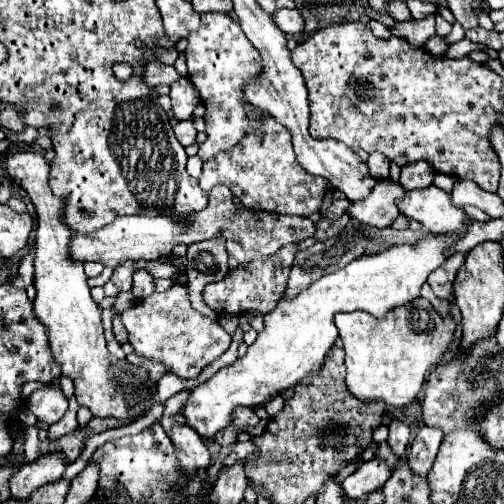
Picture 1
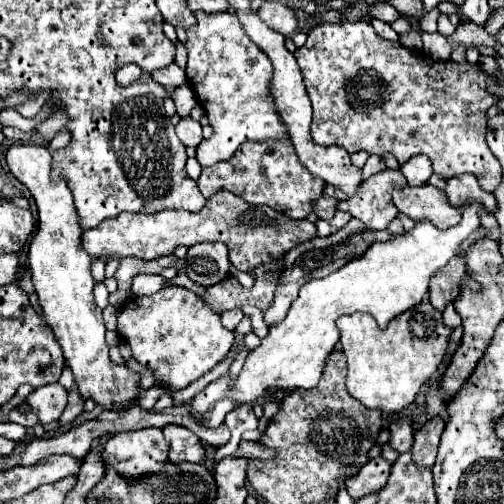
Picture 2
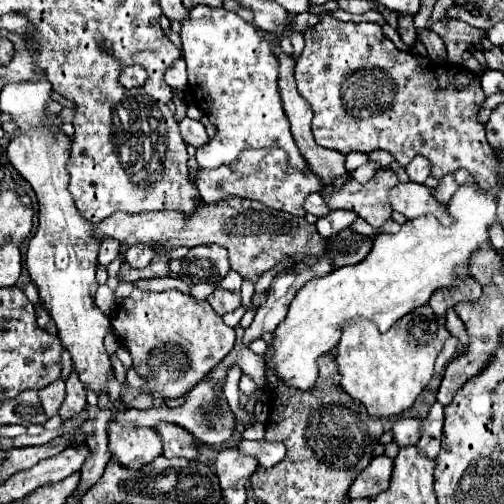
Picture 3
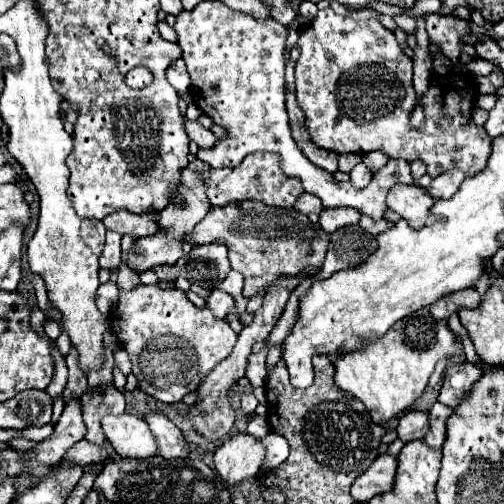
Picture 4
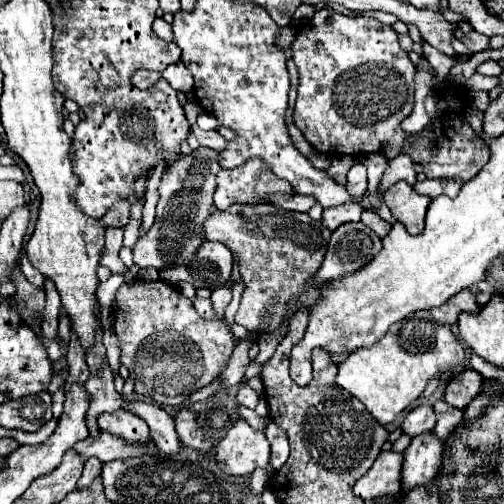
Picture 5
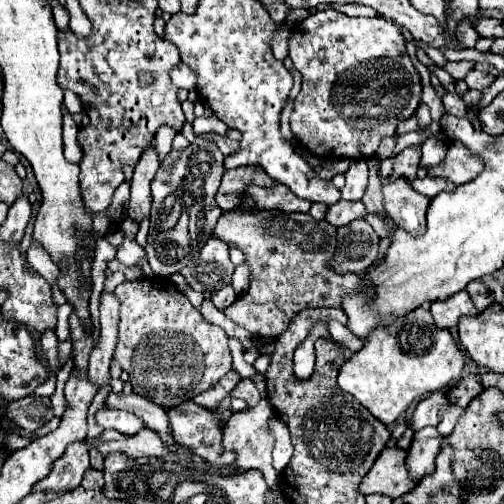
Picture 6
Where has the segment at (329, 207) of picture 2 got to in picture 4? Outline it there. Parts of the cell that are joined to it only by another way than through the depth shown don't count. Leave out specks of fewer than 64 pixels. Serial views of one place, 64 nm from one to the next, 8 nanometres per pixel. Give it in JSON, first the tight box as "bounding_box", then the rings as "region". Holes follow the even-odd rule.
{"bounding_box":[294,194,324,214],"region":[[[302,194],[302,196],[296,200],[294,208],[296,208],[298,212],[302,212],[302,214],[312,214],[312,212],[320,214],[320,212],[324,210],[324,206],[320,204],[320,198],[318,198],[318,196],[312,196],[312,194]]]}

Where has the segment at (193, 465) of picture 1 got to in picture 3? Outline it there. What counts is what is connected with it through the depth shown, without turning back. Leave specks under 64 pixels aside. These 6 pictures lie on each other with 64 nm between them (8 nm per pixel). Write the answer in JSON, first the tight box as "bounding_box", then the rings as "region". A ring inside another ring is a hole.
{"bounding_box":[156,422,198,460],"region":[[[160,422],[156,426],[156,430],[160,432],[160,438],[164,442],[164,456],[166,458],[188,458],[188,460],[196,460],[198,456],[198,444],[196,438],[170,422]]]}

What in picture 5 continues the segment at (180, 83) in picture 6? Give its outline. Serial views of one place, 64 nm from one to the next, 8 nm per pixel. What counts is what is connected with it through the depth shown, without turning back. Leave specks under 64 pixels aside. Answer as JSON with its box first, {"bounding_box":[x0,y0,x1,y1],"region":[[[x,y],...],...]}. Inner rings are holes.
{"bounding_box":[162,62,194,92],"region":[[[182,62],[170,64],[162,76],[164,76],[164,78],[168,80],[168,84],[170,84],[174,90],[178,90],[178,92],[190,92],[192,86],[194,86],[192,74],[188,72],[188,68],[184,68]]]}

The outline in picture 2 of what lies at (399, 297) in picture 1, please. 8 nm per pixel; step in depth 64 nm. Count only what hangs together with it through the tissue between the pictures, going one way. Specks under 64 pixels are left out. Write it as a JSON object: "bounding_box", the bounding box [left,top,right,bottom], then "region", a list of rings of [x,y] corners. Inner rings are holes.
{"bounding_box":[192,204,484,428],"region":[[[468,204],[462,210],[462,222],[450,230],[438,230],[427,221],[417,221],[412,232],[400,234],[390,242],[372,244],[360,258],[348,262],[344,268],[328,274],[326,278],[310,280],[300,288],[298,298],[292,302],[288,314],[280,324],[268,326],[268,336],[248,352],[244,366],[236,378],[226,372],[218,380],[210,382],[202,394],[192,398],[192,418],[202,416],[202,424],[218,428],[226,414],[240,404],[248,404],[264,398],[274,390],[312,388],[324,370],[328,354],[334,350],[336,318],[342,314],[366,312],[372,314],[378,326],[386,326],[388,320],[406,312],[408,308],[422,302],[428,294],[430,276],[448,264],[450,258],[458,256],[458,246],[468,234],[480,228],[478,212],[484,210],[480,204]]]}

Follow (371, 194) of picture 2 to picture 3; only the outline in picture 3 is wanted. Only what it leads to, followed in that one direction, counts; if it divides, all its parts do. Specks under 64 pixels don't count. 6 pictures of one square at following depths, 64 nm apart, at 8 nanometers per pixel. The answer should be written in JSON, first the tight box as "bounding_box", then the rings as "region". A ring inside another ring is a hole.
{"bounding_box":[320,162,408,228],"region":[[[392,162],[388,168],[376,170],[376,174],[372,176],[372,180],[366,182],[366,184],[360,184],[360,182],[356,182],[356,180],[350,180],[348,184],[344,184],[342,190],[334,190],[332,186],[326,186],[326,184],[324,184],[322,190],[320,190],[320,194],[324,196],[324,200],[328,202],[328,206],[330,206],[332,210],[336,210],[336,208],[352,210],[352,212],[356,212],[362,220],[366,220],[370,226],[380,228],[386,220],[390,220],[390,216],[392,216],[392,212],[394,212],[392,206],[390,206],[390,200],[388,200],[388,192],[390,192],[392,186],[402,184],[402,182],[408,182],[406,170],[404,170],[402,166],[398,166],[396,162]]]}

